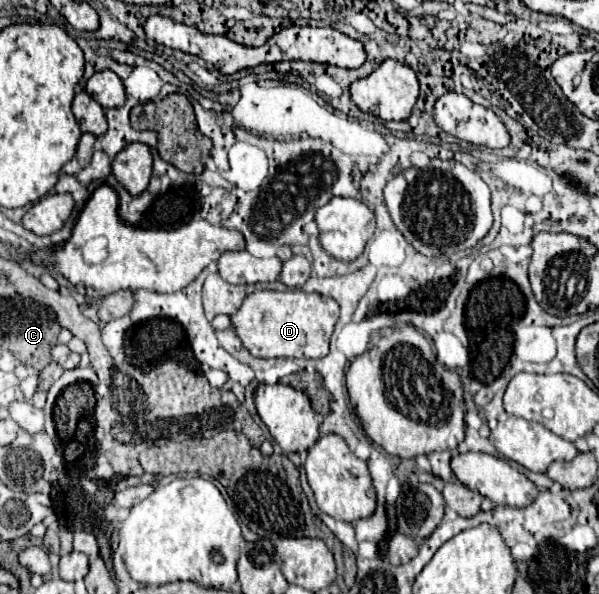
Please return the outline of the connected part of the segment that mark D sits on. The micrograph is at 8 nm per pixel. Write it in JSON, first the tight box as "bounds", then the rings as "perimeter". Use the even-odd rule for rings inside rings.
{"bounds":[230,290,340,358],"perimeter":[[[256,290],[248,294],[242,306],[230,316],[232,326],[242,340],[242,346],[256,358],[322,358],[328,354],[328,342],[340,316],[340,306],[320,294],[308,294],[304,290]]]}

